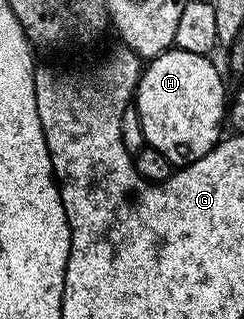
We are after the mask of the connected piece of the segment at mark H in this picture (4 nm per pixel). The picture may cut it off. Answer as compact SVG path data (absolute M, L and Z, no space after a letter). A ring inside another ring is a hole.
M171 47L159 57L153 58L143 68L142 77L138 80L136 108L146 145L161 151L175 167L191 165L196 159L208 155L208 151L212 151L212 147L218 144L224 133L222 121L224 125L228 113L228 89L226 93L226 85L222 82L223 70L218 70L210 59L205 53Z

